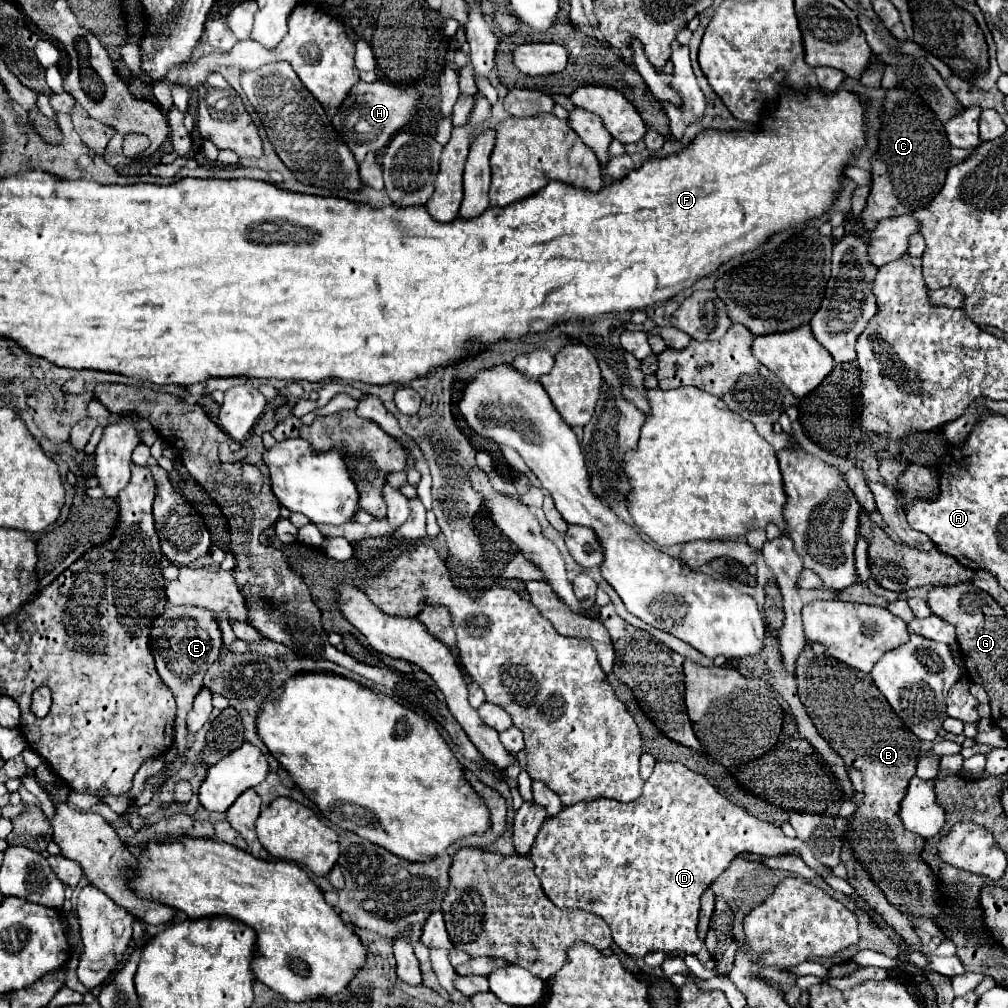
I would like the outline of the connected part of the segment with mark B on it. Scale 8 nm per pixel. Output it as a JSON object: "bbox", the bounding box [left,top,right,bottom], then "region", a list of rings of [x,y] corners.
{"bbox":[795,642,943,920],"region":[[[807,642],[805,648],[801,650],[797,662],[795,662],[795,678],[797,678],[797,688],[799,688],[799,698],[811,716],[815,728],[819,734],[831,744],[831,748],[843,758],[843,762],[855,770],[863,772],[863,782],[865,782],[865,794],[863,800],[857,804],[857,814],[845,828],[847,840],[857,856],[857,860],[867,868],[875,884],[883,890],[887,900],[899,908],[901,912],[915,912],[925,920],[931,920],[939,914],[943,906],[941,898],[935,894],[937,892],[937,882],[935,874],[927,868],[927,864],[921,858],[923,850],[923,838],[917,834],[905,830],[901,818],[899,818],[899,802],[903,800],[907,792],[909,780],[915,776],[915,766],[917,766],[917,756],[921,752],[921,740],[903,726],[901,718],[891,710],[889,702],[885,696],[879,692],[875,686],[871,674],[863,674],[855,668],[849,668],[847,664],[823,654],[817,656],[811,650],[811,644]]]}

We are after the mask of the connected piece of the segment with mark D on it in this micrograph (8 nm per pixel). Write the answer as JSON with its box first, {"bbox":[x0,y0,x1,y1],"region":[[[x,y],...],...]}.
{"bbox":[531,762,857,958],"region":[[[657,762],[653,774],[643,786],[641,796],[635,802],[621,804],[615,800],[599,798],[593,802],[577,802],[565,806],[555,818],[547,818],[531,850],[535,862],[535,874],[547,898],[559,908],[581,908],[585,912],[599,914],[611,928],[615,944],[629,956],[643,958],[647,952],[683,952],[697,954],[703,940],[697,936],[699,898],[711,886],[711,882],[727,870],[737,854],[781,856],[799,852],[803,862],[817,870],[817,874],[837,892],[857,898],[851,884],[833,874],[821,862],[813,858],[811,848],[797,840],[787,838],[779,826],[763,822],[743,808],[729,802],[719,794],[705,776],[689,770],[679,762]]]}

